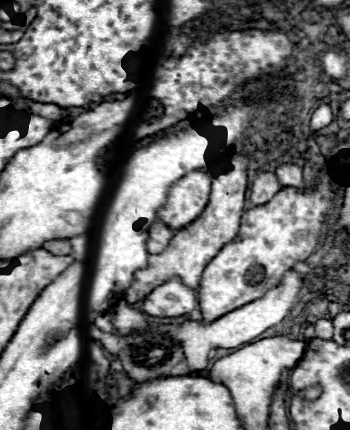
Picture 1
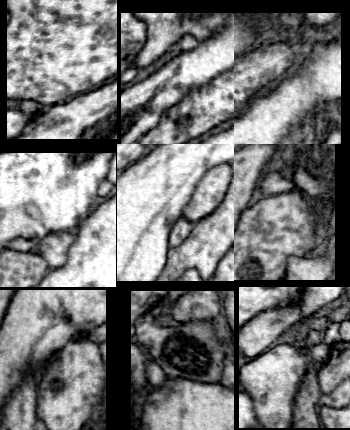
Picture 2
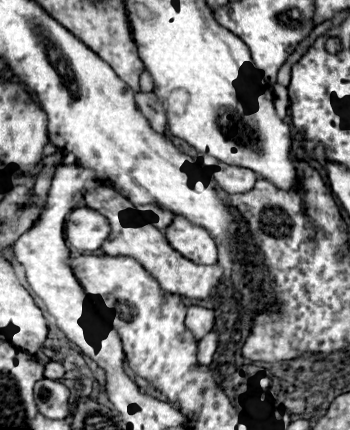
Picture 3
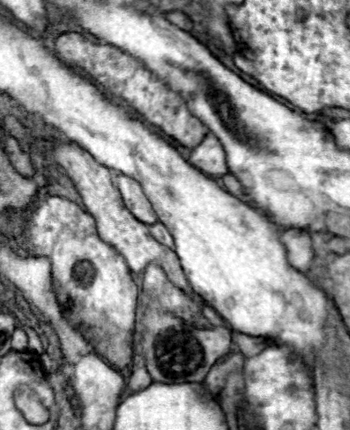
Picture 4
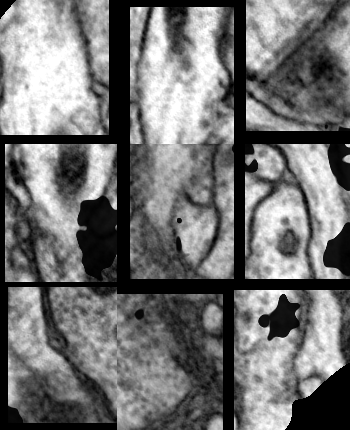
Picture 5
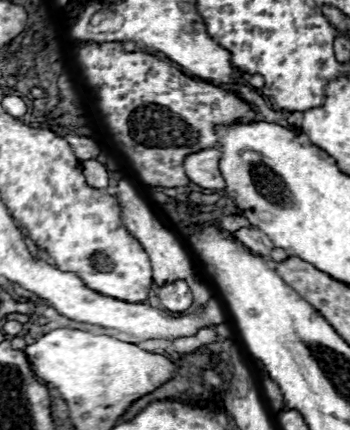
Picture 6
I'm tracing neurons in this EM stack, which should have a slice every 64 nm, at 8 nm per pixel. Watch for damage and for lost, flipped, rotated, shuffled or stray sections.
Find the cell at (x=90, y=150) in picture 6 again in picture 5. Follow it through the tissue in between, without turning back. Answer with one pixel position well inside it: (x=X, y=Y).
(x=214, y=348)

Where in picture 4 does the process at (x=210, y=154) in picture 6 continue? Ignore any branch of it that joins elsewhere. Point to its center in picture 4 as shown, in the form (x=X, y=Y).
(x=205, y=154)

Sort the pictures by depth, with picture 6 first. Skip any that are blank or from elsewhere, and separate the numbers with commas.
6, 5, 3, 1, 2, 4

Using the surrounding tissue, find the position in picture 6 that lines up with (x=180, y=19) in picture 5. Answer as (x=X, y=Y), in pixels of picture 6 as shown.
(x=309, y=350)

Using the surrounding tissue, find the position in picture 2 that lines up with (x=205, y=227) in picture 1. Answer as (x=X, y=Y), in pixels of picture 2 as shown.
(x=220, y=220)

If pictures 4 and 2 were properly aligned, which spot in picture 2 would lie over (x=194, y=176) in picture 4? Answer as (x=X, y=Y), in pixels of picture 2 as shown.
(x=140, y=167)

